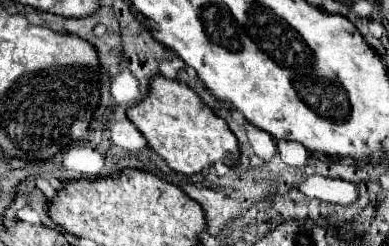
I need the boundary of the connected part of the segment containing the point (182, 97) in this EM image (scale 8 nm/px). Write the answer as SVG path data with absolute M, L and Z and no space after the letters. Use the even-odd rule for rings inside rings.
M165 76L153 78L149 96L141 104L129 106L127 118L177 174L199 174L209 170L215 162L223 162L233 168L241 158L239 142L229 130L227 122L215 116L215 112L203 104L203 100L189 86L179 84L177 80ZM193 124L199 124L199 128L193 128Z

